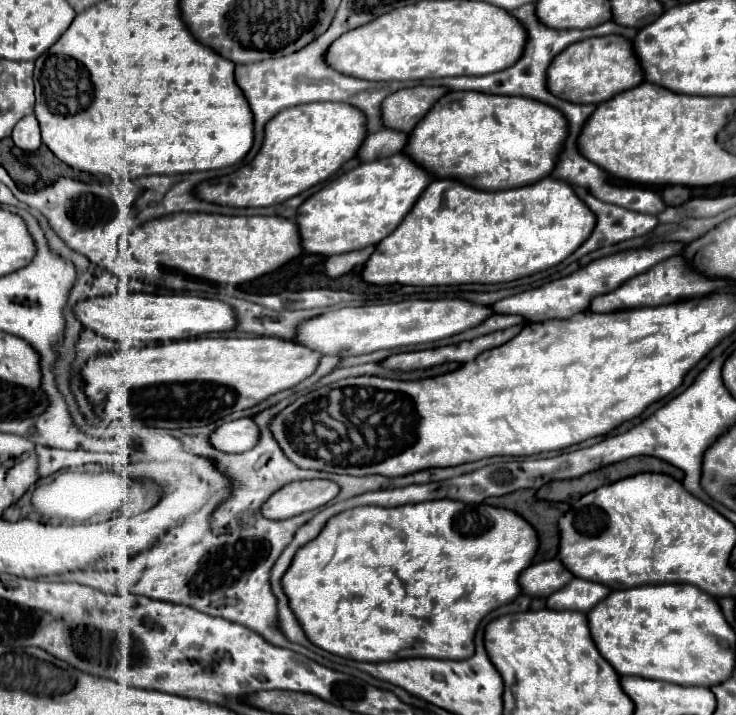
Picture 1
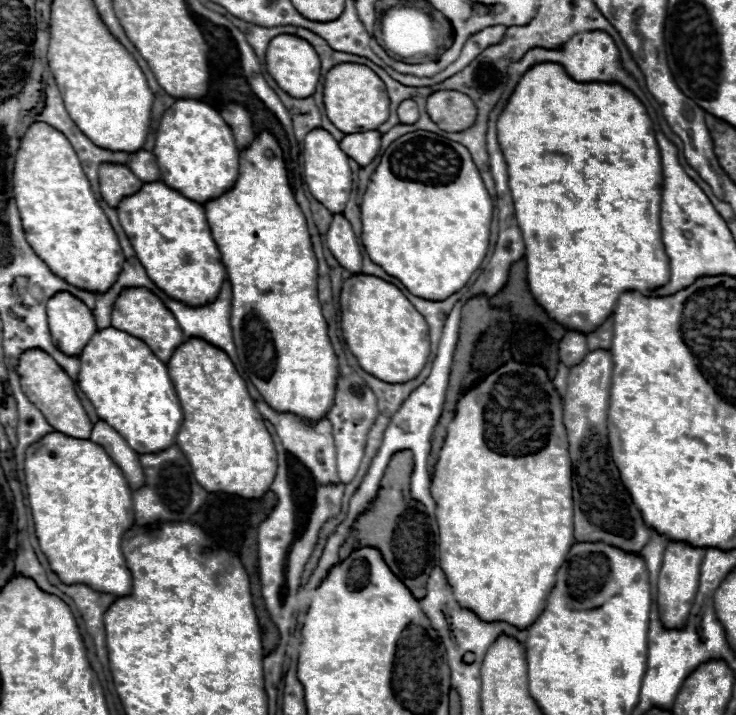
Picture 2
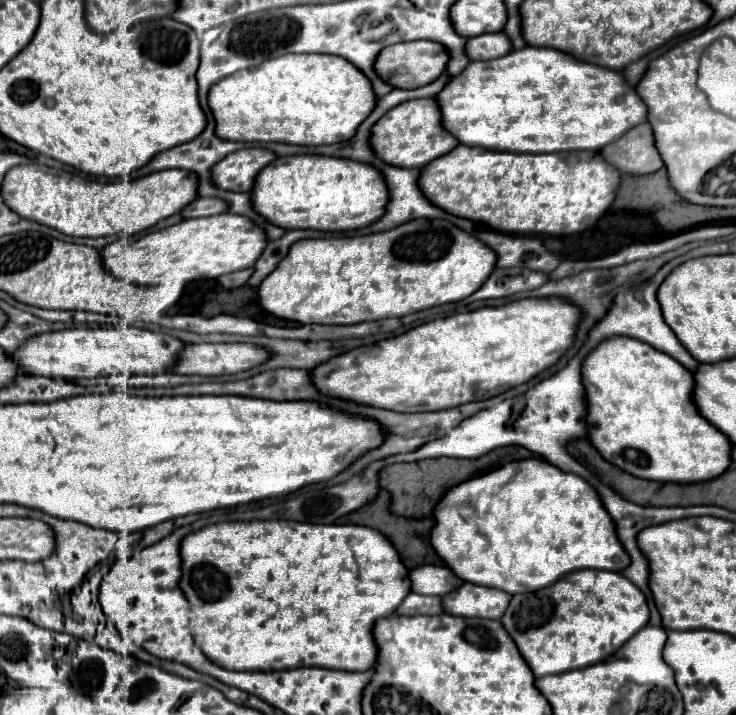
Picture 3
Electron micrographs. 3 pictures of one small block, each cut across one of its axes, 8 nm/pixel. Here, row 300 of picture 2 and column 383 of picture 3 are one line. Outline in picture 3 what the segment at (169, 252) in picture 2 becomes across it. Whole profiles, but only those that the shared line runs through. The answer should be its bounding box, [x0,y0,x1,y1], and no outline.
[250,156,386,232]

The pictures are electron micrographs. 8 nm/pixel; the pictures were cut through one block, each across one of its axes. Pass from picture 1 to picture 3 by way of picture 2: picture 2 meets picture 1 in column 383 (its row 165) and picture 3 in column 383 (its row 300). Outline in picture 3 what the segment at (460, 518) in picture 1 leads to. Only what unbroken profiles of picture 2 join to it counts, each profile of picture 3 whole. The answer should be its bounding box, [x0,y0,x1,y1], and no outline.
[180,520,410,672]

